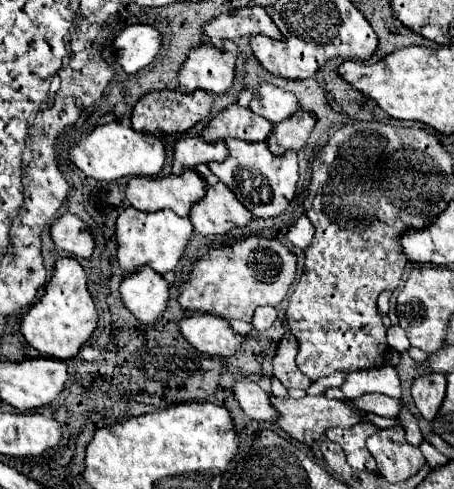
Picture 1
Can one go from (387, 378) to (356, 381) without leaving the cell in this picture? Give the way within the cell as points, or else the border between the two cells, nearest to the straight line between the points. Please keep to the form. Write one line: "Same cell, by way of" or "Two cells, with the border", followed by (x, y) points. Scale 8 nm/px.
Same cell, by way of (371, 381)

